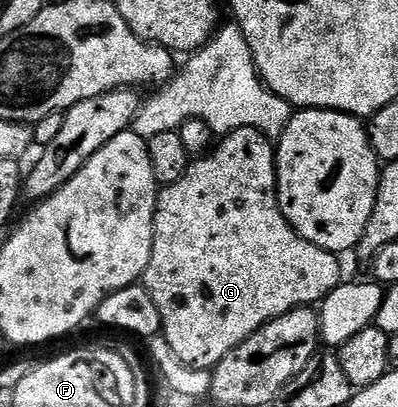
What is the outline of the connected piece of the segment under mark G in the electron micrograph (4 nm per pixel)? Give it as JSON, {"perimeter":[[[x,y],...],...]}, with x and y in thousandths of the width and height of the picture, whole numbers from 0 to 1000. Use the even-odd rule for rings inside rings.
{"perimeter":[[[623,312],[588,319],[580,329],[565,332],[558,349],[520,388],[480,396],[477,410],[442,442],[442,452],[415,459],[397,479],[397,518],[387,533],[387,597],[382,600],[382,629],[372,639],[372,658],[362,676],[362,700],[372,727],[382,727],[382,747],[402,767],[407,789],[405,828],[417,830],[415,857],[427,860],[442,885],[452,885],[467,899],[480,899],[492,909],[535,912],[538,902],[573,875],[623,826],[633,826],[663,796],[714,776],[756,752],[789,752],[807,744],[812,732],[829,725],[839,710],[862,690],[859,654],[852,627],[809,614],[794,600],[764,590],[724,550],[724,541],[709,526],[709,514],[698,499],[698,425],[688,400],[693,359],[681,342],[653,327],[651,319],[628,319]]]}

